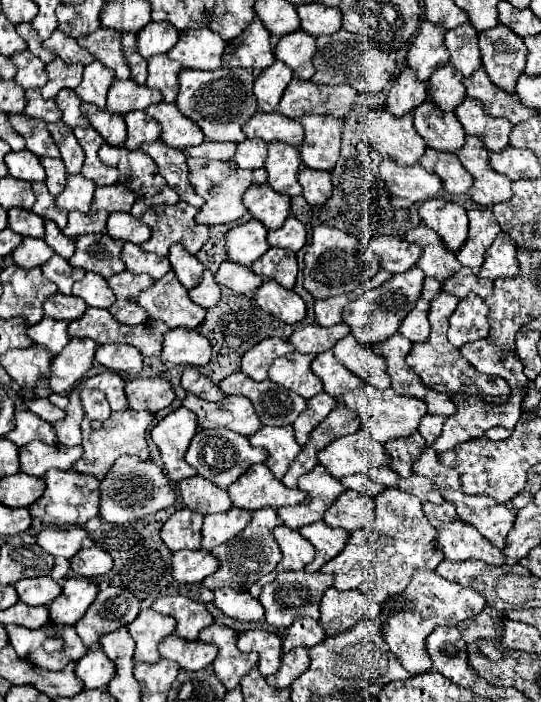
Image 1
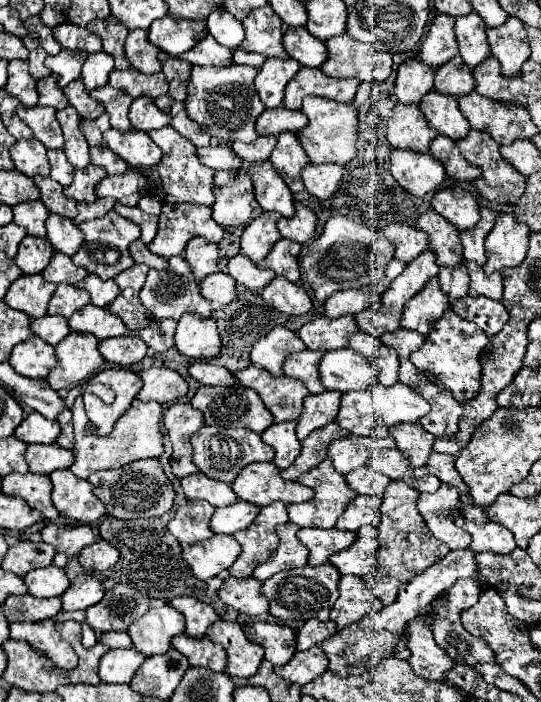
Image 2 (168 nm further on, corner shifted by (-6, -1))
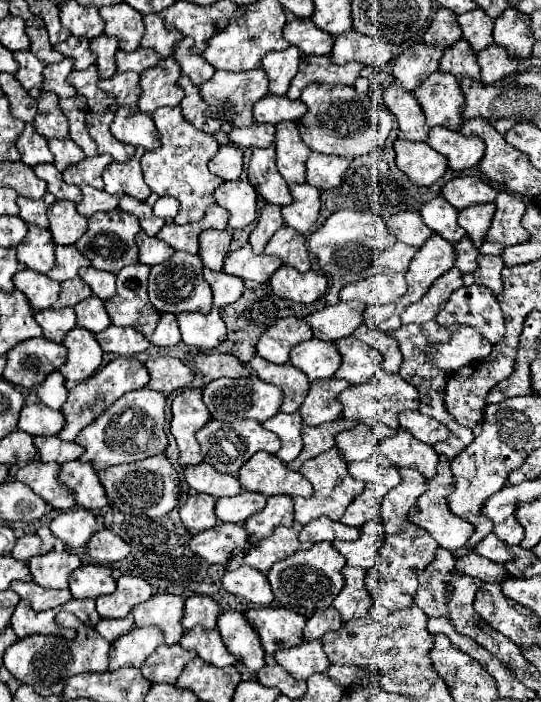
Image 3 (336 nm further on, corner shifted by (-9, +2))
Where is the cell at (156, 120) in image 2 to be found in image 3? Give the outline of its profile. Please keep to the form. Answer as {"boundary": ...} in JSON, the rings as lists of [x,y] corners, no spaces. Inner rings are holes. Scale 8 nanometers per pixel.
{"boundary":[[[169,55],[159,61],[153,69],[141,73],[141,99],[139,109],[143,113],[153,113],[159,107],[175,107],[185,97],[183,89],[177,85],[181,75],[179,63]]]}

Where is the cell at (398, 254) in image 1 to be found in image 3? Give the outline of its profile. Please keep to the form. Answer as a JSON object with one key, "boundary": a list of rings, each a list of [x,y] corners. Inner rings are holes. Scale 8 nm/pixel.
{"boundary":[[[403,211],[393,215],[387,221],[387,229],[391,229],[399,241],[415,247],[421,247],[433,235],[433,231],[423,223],[419,211]]]}

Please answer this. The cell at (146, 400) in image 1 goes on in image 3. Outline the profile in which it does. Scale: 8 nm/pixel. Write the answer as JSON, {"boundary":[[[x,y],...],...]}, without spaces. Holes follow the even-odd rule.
{"boundary":[[[159,357],[145,363],[151,375],[147,383],[149,389],[161,391],[163,395],[171,395],[177,389],[185,389],[193,381],[193,371],[175,357]]]}

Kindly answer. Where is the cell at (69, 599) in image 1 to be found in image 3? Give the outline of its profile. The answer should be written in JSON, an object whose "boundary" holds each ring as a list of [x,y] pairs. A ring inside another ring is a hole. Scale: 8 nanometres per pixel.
{"boundary":[[[85,563],[75,569],[69,577],[69,589],[73,599],[97,599],[99,595],[107,595],[115,591],[113,571],[107,565]]]}

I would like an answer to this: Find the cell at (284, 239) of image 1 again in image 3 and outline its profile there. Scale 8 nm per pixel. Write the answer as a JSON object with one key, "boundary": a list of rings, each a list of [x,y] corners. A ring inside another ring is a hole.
{"boundary":[[[309,183],[303,185],[289,185],[293,203],[283,207],[283,219],[285,225],[293,227],[299,233],[311,231],[319,217],[319,205],[321,205],[321,193],[317,187],[311,187]]]}

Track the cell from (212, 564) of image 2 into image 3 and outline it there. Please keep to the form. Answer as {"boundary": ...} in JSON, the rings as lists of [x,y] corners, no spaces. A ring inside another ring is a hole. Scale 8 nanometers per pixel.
{"boundary":[[[217,523],[191,537],[189,547],[207,563],[227,563],[247,545],[247,531],[237,523]]]}

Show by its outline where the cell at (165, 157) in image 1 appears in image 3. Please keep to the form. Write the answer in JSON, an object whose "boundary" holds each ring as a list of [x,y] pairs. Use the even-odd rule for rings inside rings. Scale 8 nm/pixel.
{"boundary":[[[159,107],[153,113],[159,137],[161,137],[161,147],[147,151],[141,157],[141,169],[145,175],[145,183],[151,187],[153,193],[157,195],[167,195],[175,197],[181,203],[181,211],[175,217],[179,225],[187,225],[191,221],[199,221],[199,217],[205,215],[207,207],[215,203],[213,191],[223,183],[221,177],[213,175],[207,169],[207,163],[217,155],[219,143],[213,135],[193,127],[185,117],[181,115],[181,107]]]}

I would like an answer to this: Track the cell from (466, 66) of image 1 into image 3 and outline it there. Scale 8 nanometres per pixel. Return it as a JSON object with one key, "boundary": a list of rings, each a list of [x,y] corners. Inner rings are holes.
{"boundary":[[[481,7],[459,15],[457,21],[463,29],[463,37],[475,49],[475,53],[487,49],[493,43],[493,19]]]}

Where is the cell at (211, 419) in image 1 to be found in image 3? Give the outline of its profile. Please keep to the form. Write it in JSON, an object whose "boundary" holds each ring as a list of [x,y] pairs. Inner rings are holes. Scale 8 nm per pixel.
{"boundary":[[[257,375],[243,377],[243,379],[217,379],[205,385],[203,389],[203,403],[211,411],[213,419],[219,421],[237,421],[237,419],[255,419],[255,421],[267,421],[273,417],[281,407],[283,393],[279,387],[261,381]]]}

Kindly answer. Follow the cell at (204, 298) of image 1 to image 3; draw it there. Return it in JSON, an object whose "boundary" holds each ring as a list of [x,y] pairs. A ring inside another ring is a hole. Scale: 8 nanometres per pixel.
{"boundary":[[[205,267],[203,275],[205,275],[205,281],[213,289],[213,305],[215,307],[231,305],[235,299],[239,299],[243,295],[243,279],[227,275],[223,271],[215,273],[215,271],[207,269],[207,267]]]}

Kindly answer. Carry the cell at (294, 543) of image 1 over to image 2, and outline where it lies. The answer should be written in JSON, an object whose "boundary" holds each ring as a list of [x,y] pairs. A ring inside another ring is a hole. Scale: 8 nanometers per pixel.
{"boundary":[[[292,522],[280,524],[276,528],[276,532],[280,536],[280,546],[274,552],[274,556],[268,558],[264,564],[260,564],[260,568],[256,568],[256,572],[252,574],[258,582],[268,580],[276,572],[290,570],[290,568],[304,568],[308,564],[308,548],[296,538],[298,530],[300,530],[300,526],[296,526]]]}

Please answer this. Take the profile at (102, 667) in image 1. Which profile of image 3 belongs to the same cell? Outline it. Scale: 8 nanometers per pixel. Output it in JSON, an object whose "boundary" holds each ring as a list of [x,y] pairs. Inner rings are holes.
{"boundary":[[[137,627],[129,629],[119,641],[111,643],[109,671],[115,671],[127,663],[141,667],[143,661],[163,643],[163,631],[159,627]]]}

